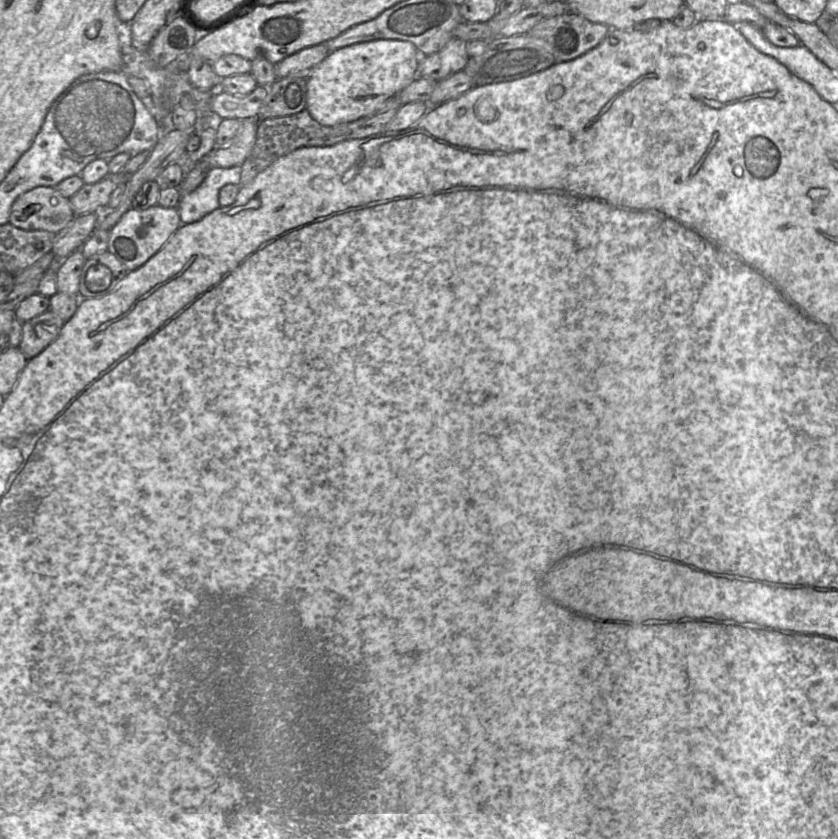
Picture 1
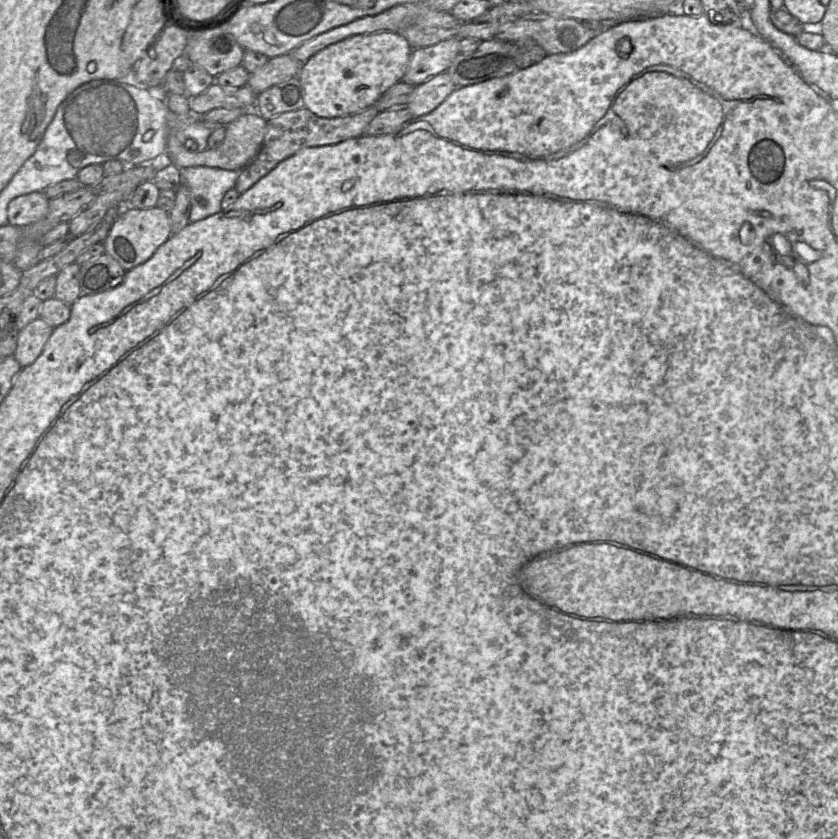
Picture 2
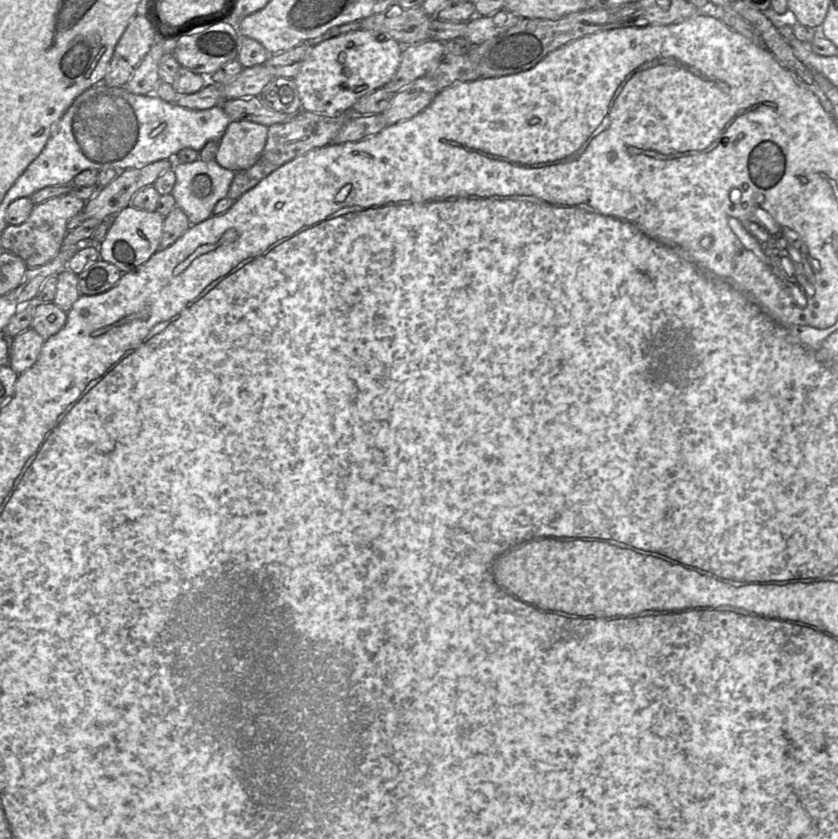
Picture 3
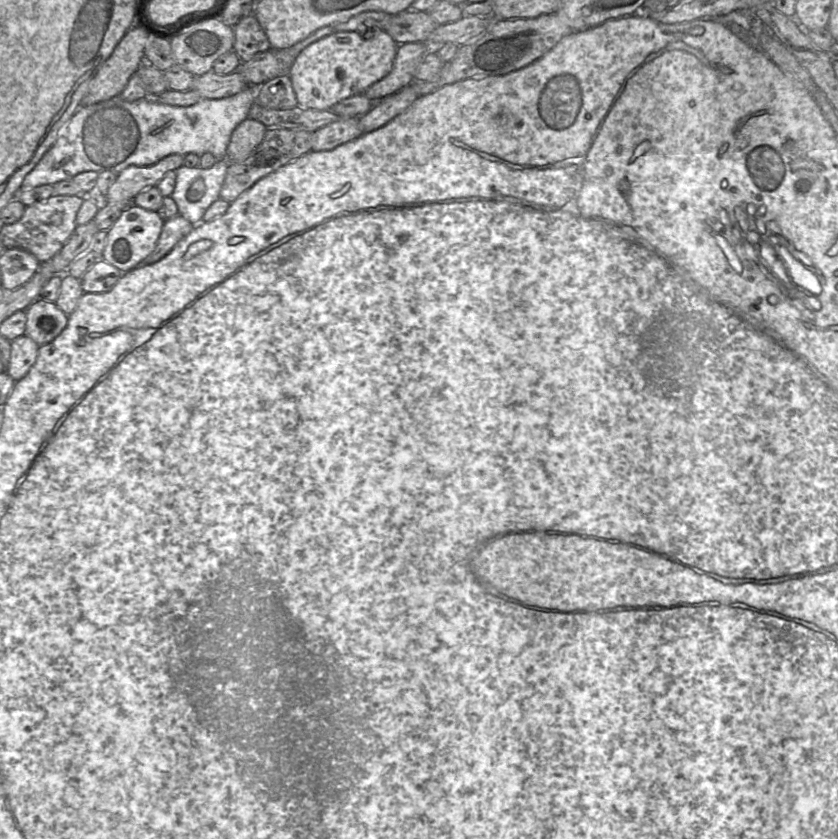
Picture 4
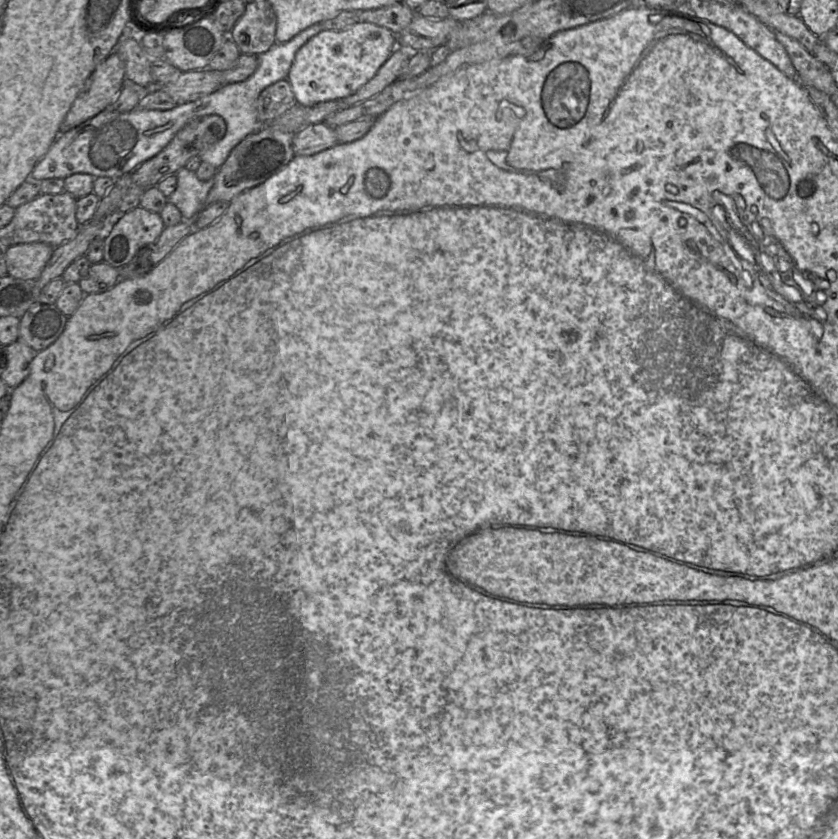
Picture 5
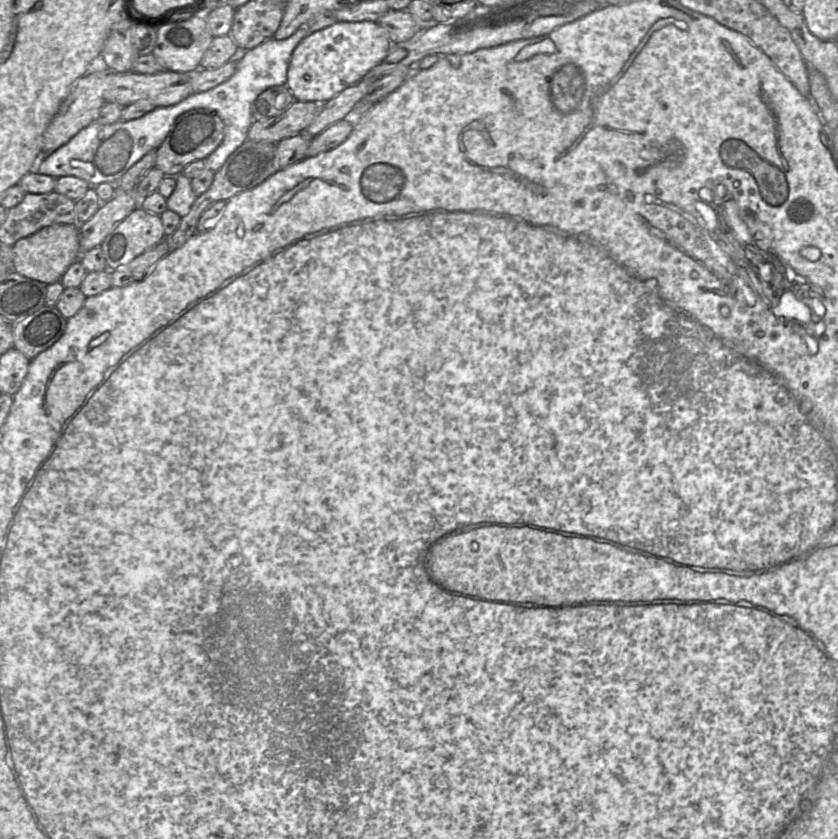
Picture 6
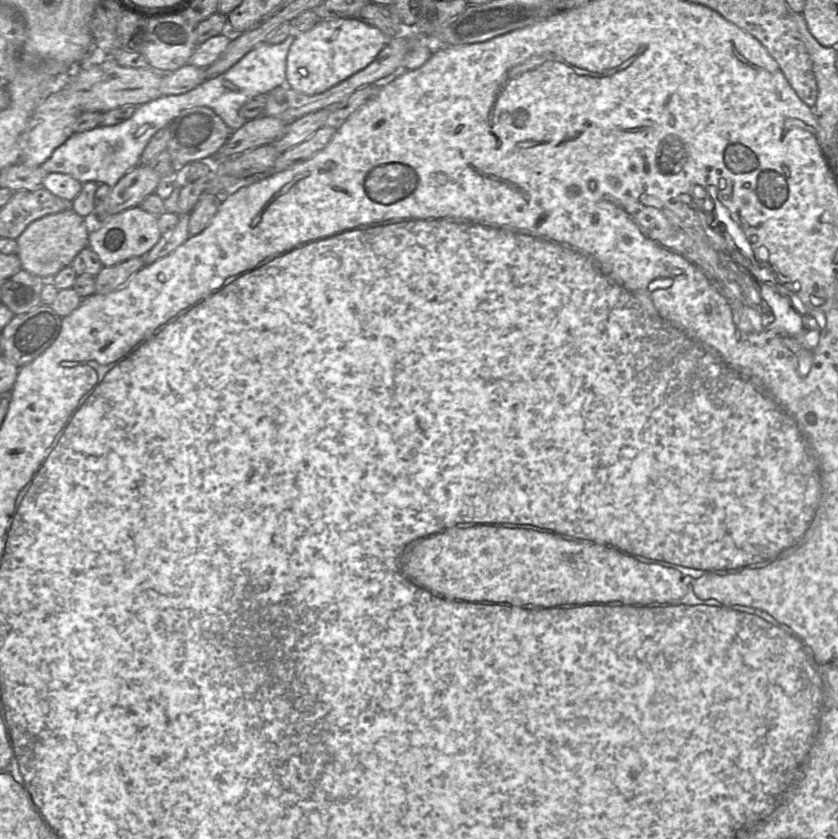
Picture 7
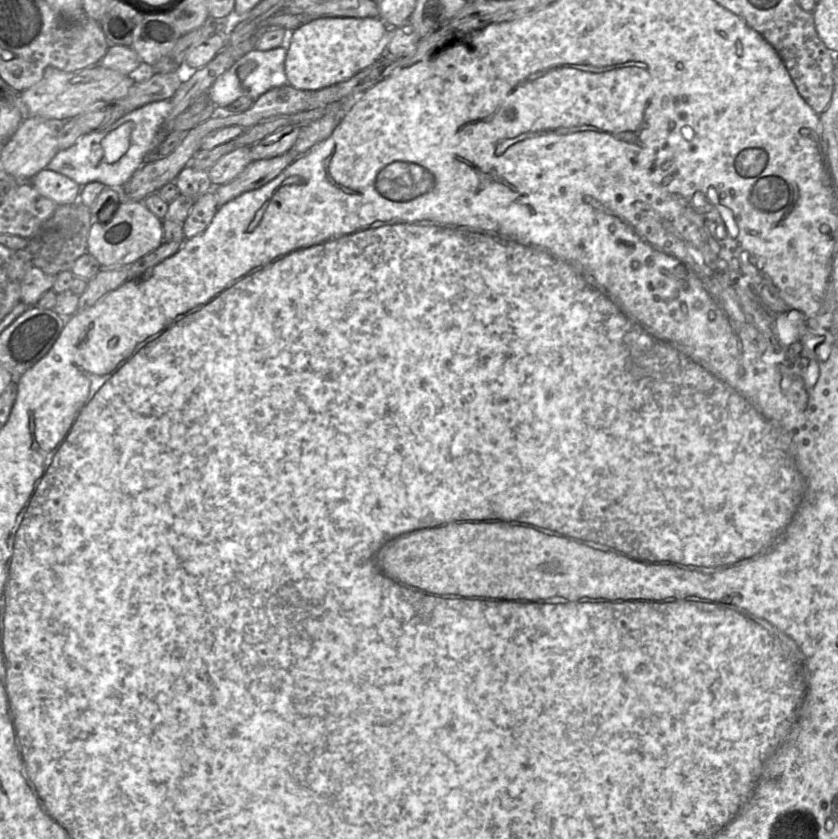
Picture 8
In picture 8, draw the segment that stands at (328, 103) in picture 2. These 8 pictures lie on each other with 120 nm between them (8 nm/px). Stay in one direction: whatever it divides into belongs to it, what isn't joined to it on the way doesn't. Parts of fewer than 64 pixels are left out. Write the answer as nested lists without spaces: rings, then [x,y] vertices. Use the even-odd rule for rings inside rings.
[[[320,17],[293,30],[285,60],[288,84],[300,90],[320,90],[343,82],[387,55],[390,29],[380,17]]]

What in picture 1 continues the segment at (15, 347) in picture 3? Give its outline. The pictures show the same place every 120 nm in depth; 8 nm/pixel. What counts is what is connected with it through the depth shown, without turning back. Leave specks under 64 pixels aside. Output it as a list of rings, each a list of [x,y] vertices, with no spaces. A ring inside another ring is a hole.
[[[50,310],[23,322],[19,349],[28,360],[32,359],[58,337],[65,322]]]

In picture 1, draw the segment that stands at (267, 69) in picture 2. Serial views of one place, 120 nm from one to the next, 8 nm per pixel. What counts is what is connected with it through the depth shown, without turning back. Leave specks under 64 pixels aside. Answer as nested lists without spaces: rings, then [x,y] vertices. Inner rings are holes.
[[[321,43],[292,54],[281,62],[274,64],[277,79],[286,77],[307,78],[311,70],[321,63],[329,53],[326,44]]]

